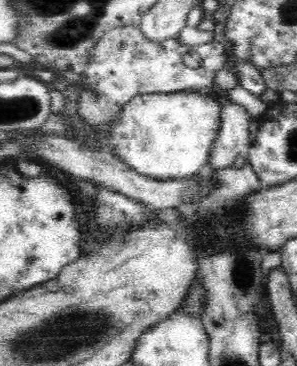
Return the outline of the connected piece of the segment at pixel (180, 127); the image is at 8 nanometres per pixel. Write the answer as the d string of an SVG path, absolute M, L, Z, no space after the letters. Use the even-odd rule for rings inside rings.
M199 92L195 93L154 93L147 96L138 96L136 101L132 101L132 105L128 105L128 109L124 109L124 125L120 125L120 129L116 129L116 133L108 133L108 137L104 137L104 145L111 145L111 149L115 150L123 162L130 166L134 171L146 175L156 180L180 179L197 175L208 164L209 155L212 145L219 136L220 125L222 124L222 104L218 103L211 95L204 97Z

